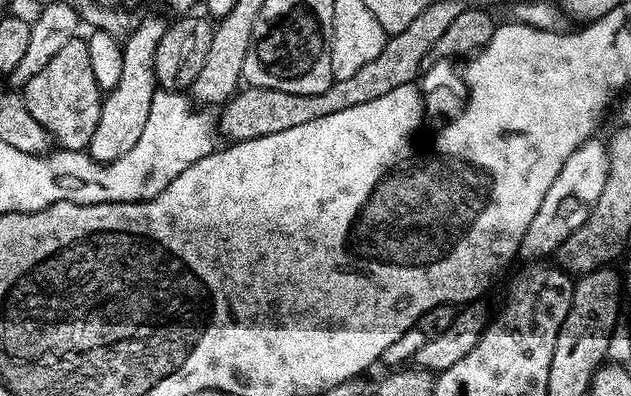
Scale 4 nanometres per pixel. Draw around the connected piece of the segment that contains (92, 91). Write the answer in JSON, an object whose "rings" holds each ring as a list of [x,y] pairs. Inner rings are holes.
{"rings":[[[77,38],[66,42],[38,74],[23,85],[22,99],[26,110],[34,114],[34,122],[48,131],[49,136],[61,149],[82,152],[87,149],[90,138],[94,138],[94,126],[98,126],[98,114],[102,93],[98,82],[94,82],[94,70],[90,66],[90,50],[87,39]]]}

